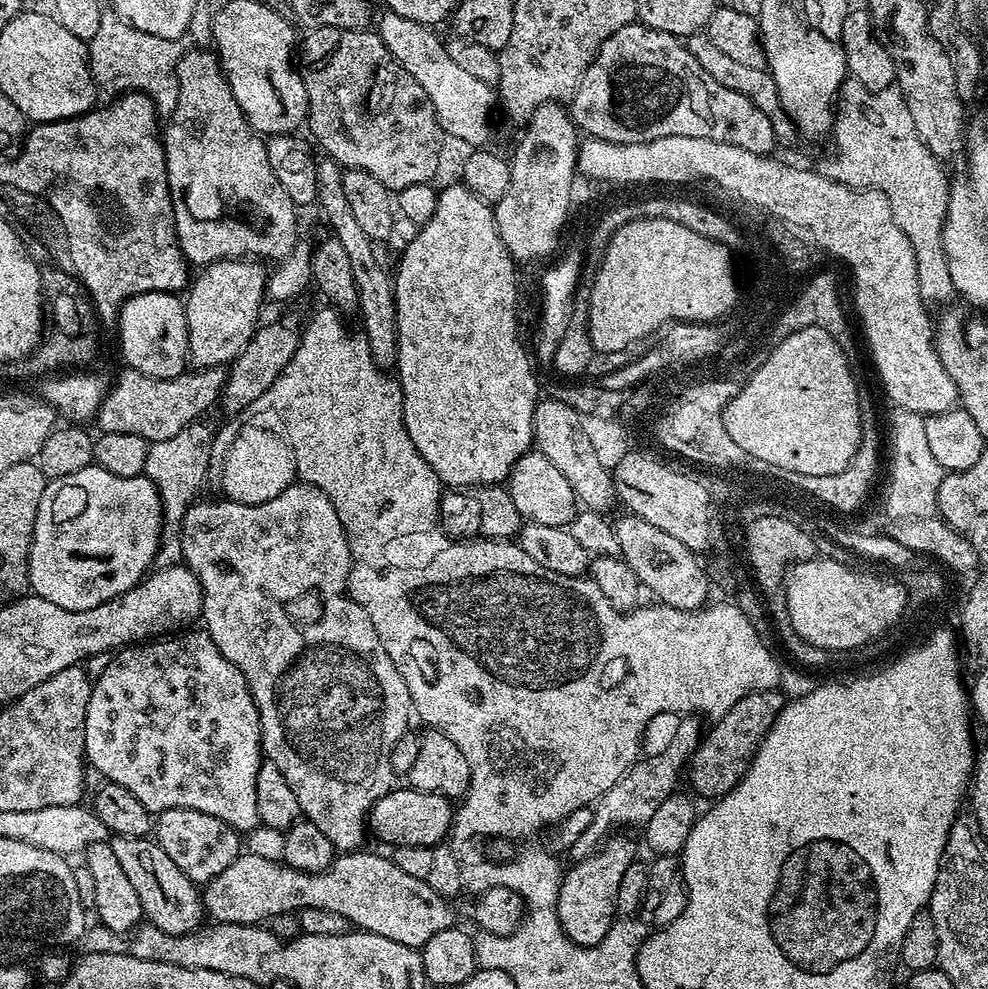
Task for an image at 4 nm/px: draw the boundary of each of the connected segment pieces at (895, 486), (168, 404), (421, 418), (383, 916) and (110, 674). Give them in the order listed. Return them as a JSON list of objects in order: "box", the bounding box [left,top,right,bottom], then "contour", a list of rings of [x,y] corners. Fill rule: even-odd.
[{"box":[884,410,946,520],"contour":[[[903,410],[895,413],[892,420],[892,473],[888,476],[888,493],[884,496],[884,508],[896,520],[909,520],[931,516],[936,512],[938,486],[946,475],[938,458],[926,442],[924,417]]]},{"box":[95,366,226,443],"contour":[[[220,366],[188,370],[173,380],[144,376],[130,367],[123,371],[120,377],[116,376],[111,381],[111,388],[96,412],[95,423],[100,423],[100,432],[138,434],[151,443],[172,439],[188,424],[199,421],[204,416],[203,412],[219,401],[226,379],[225,369]]]},{"box":[394,182,541,486],"contour":[[[455,182],[449,188],[440,188],[434,218],[430,222],[419,225],[416,237],[404,248],[400,256],[400,265],[394,268],[394,287],[396,290],[396,321],[398,322],[398,354],[396,355],[395,375],[404,395],[404,425],[422,458],[434,470],[434,474],[444,486],[483,486],[485,484],[503,485],[512,473],[512,467],[533,447],[534,433],[532,420],[534,410],[541,395],[536,385],[536,376],[532,373],[533,361],[530,352],[520,345],[521,329],[516,318],[516,292],[518,277],[517,265],[514,263],[508,248],[496,229],[496,213],[482,198],[478,198],[463,183]]]},{"box":[203,851,453,950],"contour":[[[245,851],[234,862],[230,862],[230,866],[222,870],[222,874],[203,885],[205,913],[213,921],[222,924],[263,925],[271,916],[284,916],[287,912],[294,914],[303,908],[320,907],[322,910],[342,914],[343,918],[348,919],[357,929],[373,932],[382,938],[390,938],[390,942],[402,942],[402,946],[410,946],[417,950],[423,948],[426,942],[430,942],[434,934],[453,927],[452,908],[448,905],[451,903],[434,890],[430,890],[427,880],[419,880],[398,870],[396,863],[387,855],[379,856],[376,852],[364,851],[337,855],[331,866],[321,872],[294,870],[281,861],[258,858],[258,854]]]},{"box":[84,631,262,834],"contour":[[[185,631],[183,634],[172,634],[167,638],[156,638],[151,642],[141,642],[121,648],[111,657],[113,660],[109,659],[105,663],[95,677],[90,694],[90,706],[86,706],[84,755],[87,763],[91,767],[93,764],[104,775],[103,779],[107,783],[117,784],[130,790],[130,794],[134,794],[134,798],[138,798],[138,802],[142,802],[142,806],[146,806],[148,812],[159,814],[167,808],[193,808],[202,814],[214,814],[214,818],[222,818],[222,822],[226,822],[237,832],[247,834],[252,829],[261,827],[258,818],[258,794],[256,793],[258,770],[262,759],[260,711],[256,709],[256,703],[250,694],[250,686],[242,670],[238,670],[234,662],[230,662],[221,654],[218,646],[214,646],[214,642],[208,637],[207,631],[199,631]]]}]

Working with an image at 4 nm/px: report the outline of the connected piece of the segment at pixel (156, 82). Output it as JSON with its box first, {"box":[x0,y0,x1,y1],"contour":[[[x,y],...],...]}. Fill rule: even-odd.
{"box":[87,7,179,118],"contour":[[[101,7],[100,15],[104,17],[104,24],[98,22],[100,36],[94,36],[96,44],[87,41],[88,45],[88,68],[90,71],[96,68],[92,76],[100,76],[108,89],[112,84],[120,89],[120,84],[138,84],[136,91],[143,92],[145,96],[152,99],[156,105],[156,115],[167,118],[174,114],[174,106],[178,102],[178,82],[176,72],[168,72],[168,68],[176,68],[172,60],[179,62],[176,56],[176,48],[172,48],[172,41],[166,38],[154,38],[154,34],[142,34],[142,30],[134,30],[122,19],[112,8]],[[144,80],[144,84],[140,84]]]}

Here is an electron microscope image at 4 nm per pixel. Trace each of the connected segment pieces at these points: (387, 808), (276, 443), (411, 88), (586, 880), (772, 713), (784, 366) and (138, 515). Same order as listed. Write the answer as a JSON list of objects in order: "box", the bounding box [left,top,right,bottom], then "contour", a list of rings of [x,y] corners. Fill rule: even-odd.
[{"box":[367,786,454,848],"contour":[[[407,786],[393,787],[373,806],[368,814],[367,827],[384,844],[396,848],[402,846],[426,846],[432,848],[445,839],[444,835],[454,828],[454,804],[446,796],[433,792],[420,792]]]},{"box":[220,426,296,505],"contour":[[[244,426],[226,452],[220,478],[221,493],[225,499],[239,504],[260,505],[276,498],[296,477],[293,450],[283,435],[260,426]]]},{"box":[298,28,442,193],"contour":[[[314,28],[305,36],[308,37],[304,40],[304,49],[298,52],[298,71],[306,86],[306,128],[312,131],[311,139],[316,139],[337,164],[374,174],[374,178],[393,193],[406,186],[435,181],[442,141],[436,111],[430,98],[426,98],[426,90],[402,70],[382,38],[375,31],[358,28]]]},{"box":[556,834,637,946],"contour":[[[612,834],[596,851],[575,861],[572,869],[563,873],[556,903],[558,922],[562,930],[578,946],[594,946],[606,938],[613,920],[617,919],[618,886],[626,869],[637,859],[636,844],[628,834]]]},{"box":[686,690,786,802],"contour":[[[780,690],[766,692],[748,692],[726,714],[715,717],[712,729],[707,729],[706,735],[696,745],[686,765],[686,780],[692,783],[692,788],[700,796],[705,796],[708,802],[729,792],[743,778],[752,756],[758,746],[766,738],[774,718],[783,710],[786,696]]]},{"box":[726,328,864,476],"contour":[[[818,328],[800,329],[789,337],[777,339],[774,344],[766,362],[762,362],[753,376],[741,383],[740,393],[726,406],[726,434],[730,434],[747,454],[762,458],[763,462],[782,470],[810,476],[833,476],[844,472],[850,466],[864,434],[860,392],[848,365],[850,356],[826,330]]]},{"box":[28,466,163,610],"contour":[[[89,466],[78,470],[78,474],[66,474],[57,480],[49,480],[42,494],[42,502],[38,502],[38,514],[34,522],[32,545],[28,555],[28,583],[31,591],[37,596],[46,598],[46,602],[54,602],[54,606],[62,606],[62,610],[90,610],[107,600],[121,596],[144,579],[146,573],[153,567],[153,560],[160,544],[160,529],[163,522],[163,506],[155,482],[146,475],[134,478],[122,478],[118,474],[110,474],[110,470]]]}]

